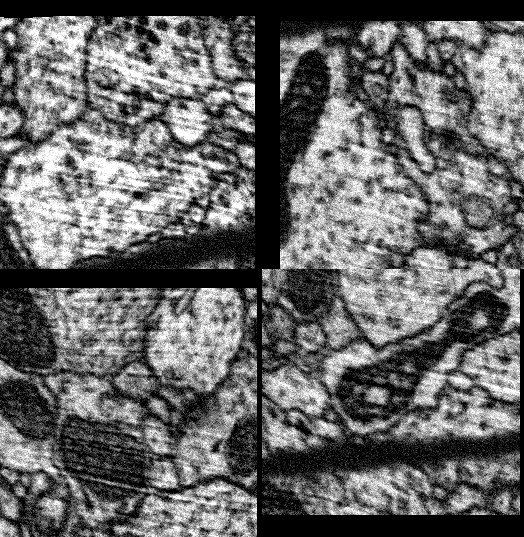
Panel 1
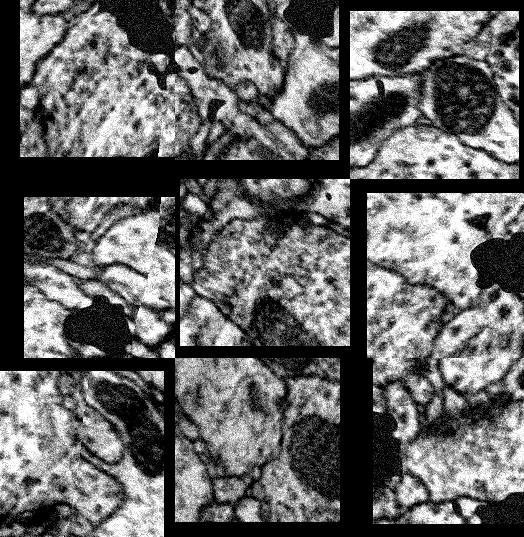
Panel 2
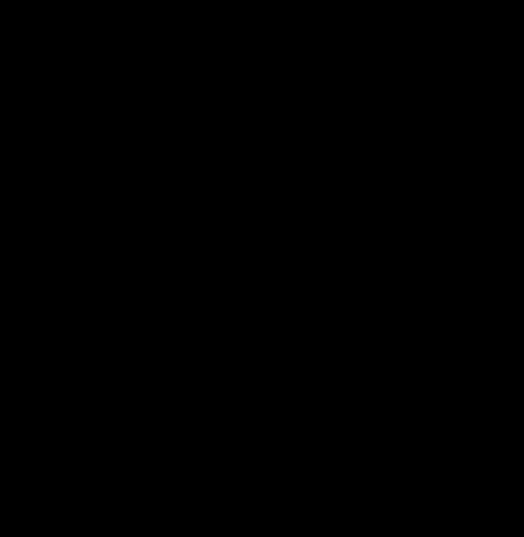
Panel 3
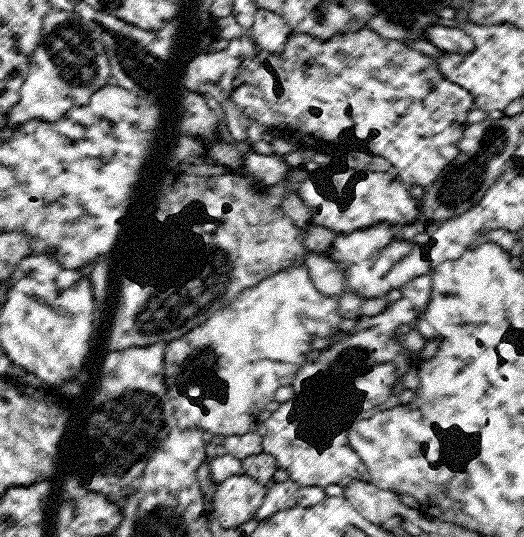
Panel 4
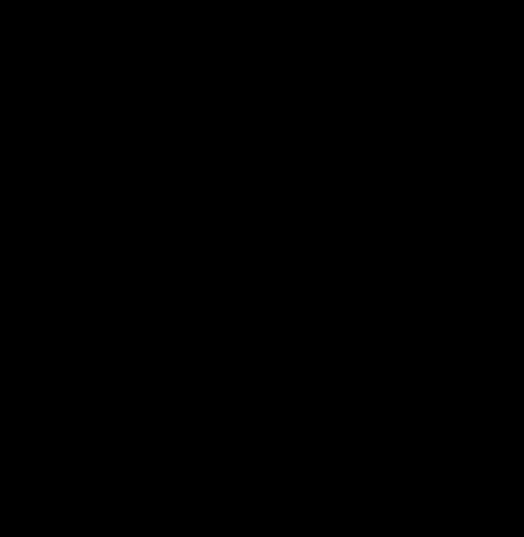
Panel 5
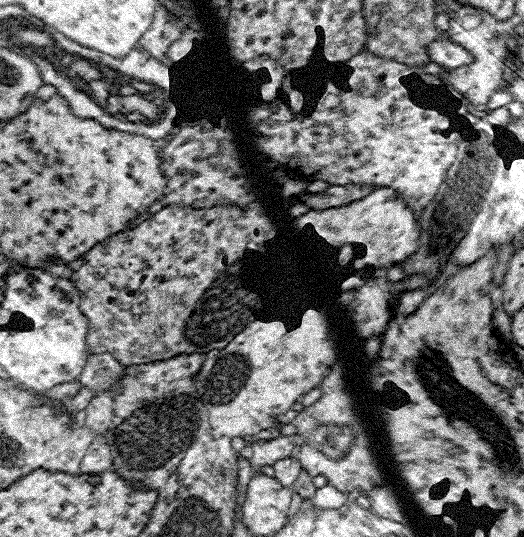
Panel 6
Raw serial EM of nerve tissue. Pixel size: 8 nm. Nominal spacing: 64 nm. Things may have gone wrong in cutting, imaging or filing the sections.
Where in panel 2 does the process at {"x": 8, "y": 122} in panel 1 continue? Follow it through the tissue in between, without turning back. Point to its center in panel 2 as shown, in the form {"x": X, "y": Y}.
{"x": 59, "y": 0}

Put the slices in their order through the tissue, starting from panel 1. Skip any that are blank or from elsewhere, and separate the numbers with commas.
1, 6, 4, 2

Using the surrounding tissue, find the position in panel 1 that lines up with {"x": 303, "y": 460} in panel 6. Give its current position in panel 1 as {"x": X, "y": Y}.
{"x": 509, "y": 236}

